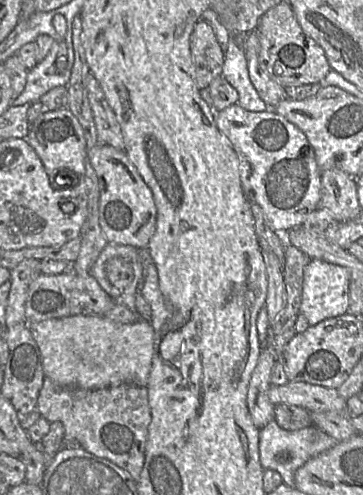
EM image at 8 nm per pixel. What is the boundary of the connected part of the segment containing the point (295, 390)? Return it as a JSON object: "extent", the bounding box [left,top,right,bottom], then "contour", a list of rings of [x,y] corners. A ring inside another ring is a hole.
{"extent":[269,382,347,413],"contour":[[[288,382],[271,385],[269,400],[274,404],[290,404],[303,407],[307,411],[346,413],[347,401],[339,395],[338,389],[307,382]]]}

